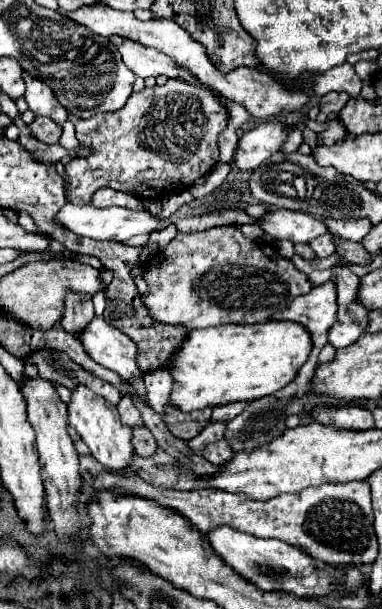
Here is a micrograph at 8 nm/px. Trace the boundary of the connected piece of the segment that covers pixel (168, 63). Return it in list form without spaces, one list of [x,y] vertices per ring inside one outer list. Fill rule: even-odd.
[[[110,36],[108,38],[114,46],[118,46],[124,64],[140,78],[148,78],[148,76],[158,76],[164,74],[166,78],[182,78],[188,80],[192,84],[198,84],[194,76],[188,76],[188,72],[184,72],[184,68],[176,68],[176,64],[172,64],[172,60],[168,60],[168,56],[160,56],[160,52],[146,48],[142,44],[136,44],[134,40],[122,38],[122,36]]]

